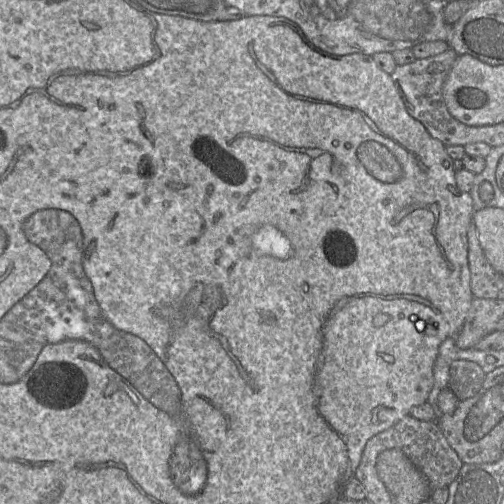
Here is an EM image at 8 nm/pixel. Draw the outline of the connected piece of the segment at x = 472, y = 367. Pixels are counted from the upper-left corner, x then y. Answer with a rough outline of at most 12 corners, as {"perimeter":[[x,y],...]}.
{"perimeter":[[473,361],[450,364],[448,388],[459,401],[475,396],[485,373]]}

